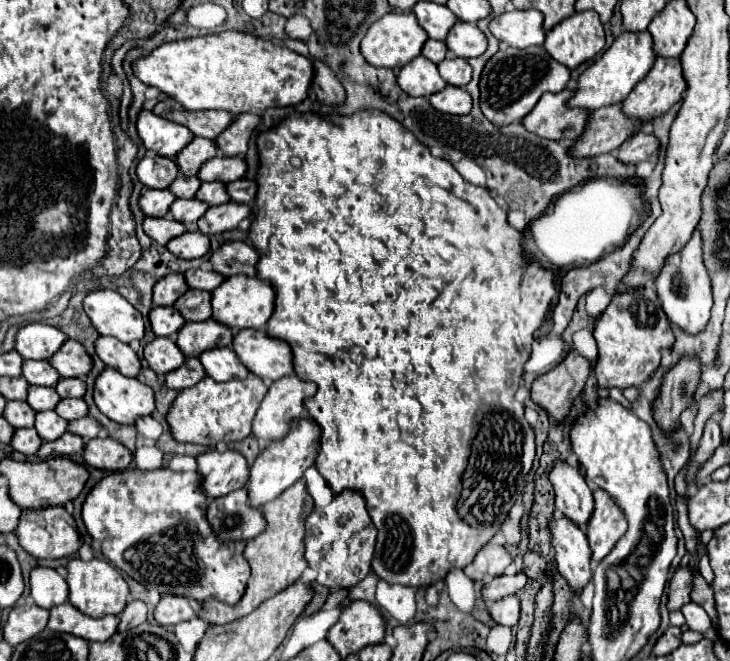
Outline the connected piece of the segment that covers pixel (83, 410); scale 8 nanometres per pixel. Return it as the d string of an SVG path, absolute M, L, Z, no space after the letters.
M66 398L66 400L60 400L60 404L56 406L56 412L58 416L70 422L70 420L84 418L88 414L88 404L82 398Z

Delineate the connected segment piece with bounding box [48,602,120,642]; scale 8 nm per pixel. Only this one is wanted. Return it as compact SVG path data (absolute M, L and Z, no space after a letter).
M70 602L54 606L50 610L48 628L54 632L66 632L78 636L88 642L106 642L118 630L118 616L104 618L88 618L80 610L76 610Z

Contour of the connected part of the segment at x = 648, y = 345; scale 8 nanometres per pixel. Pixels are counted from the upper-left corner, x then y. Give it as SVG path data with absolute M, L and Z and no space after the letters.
M642 288L634 292L616 294L598 318L594 328L594 338L598 344L598 360L594 366L598 388L630 388L644 384L660 364L660 350L672 348L674 334L656 290Z

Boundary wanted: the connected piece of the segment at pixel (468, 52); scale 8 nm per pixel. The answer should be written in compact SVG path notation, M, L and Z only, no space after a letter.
M456 22L446 38L448 50L458 58L476 58L482 56L488 48L488 40L476 24Z

